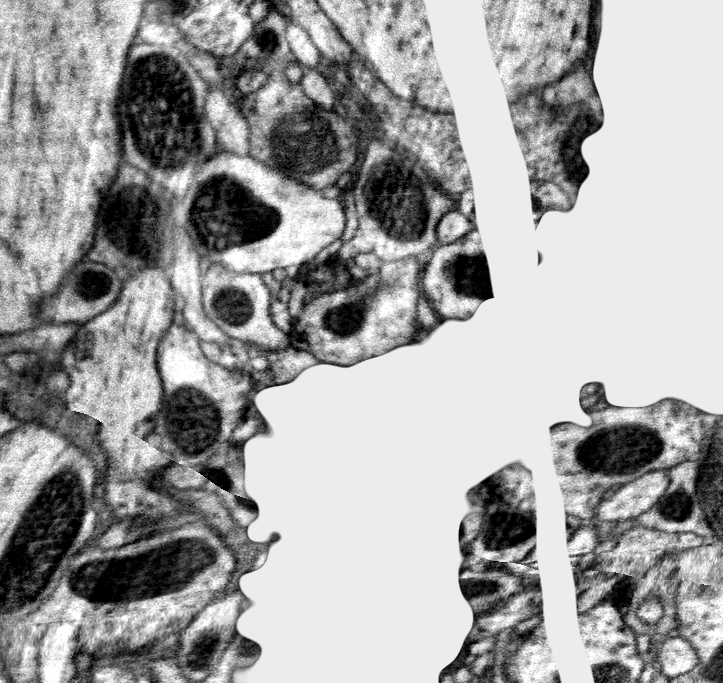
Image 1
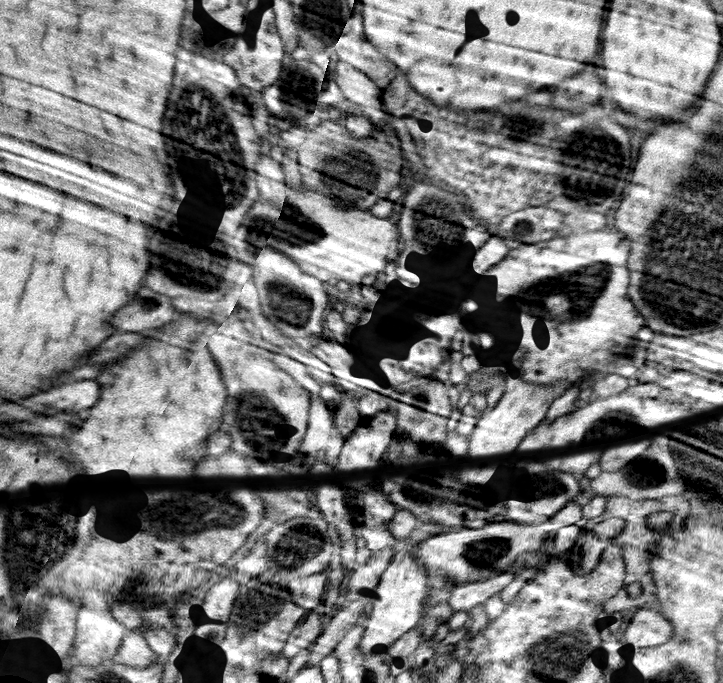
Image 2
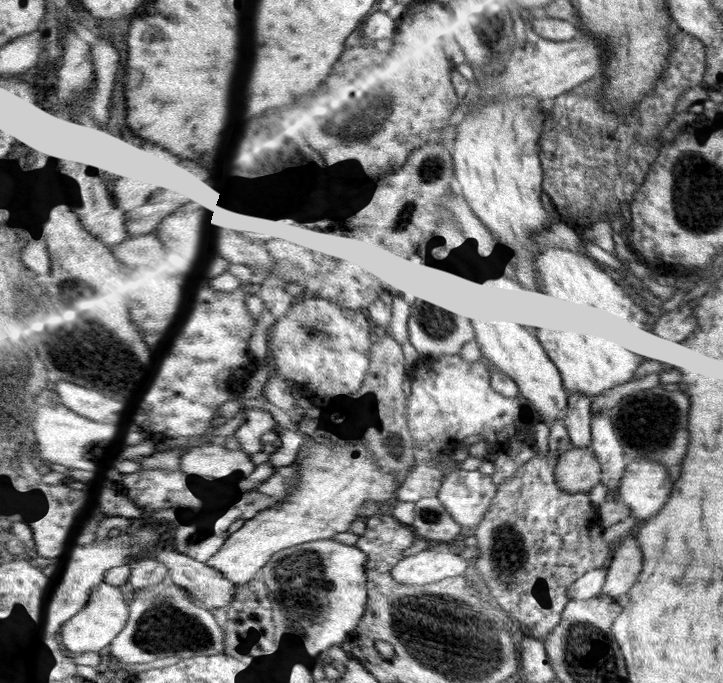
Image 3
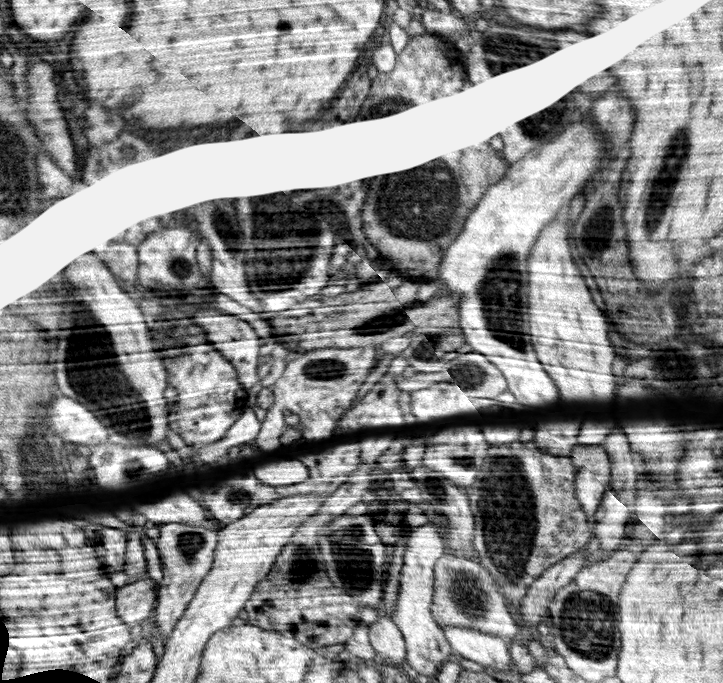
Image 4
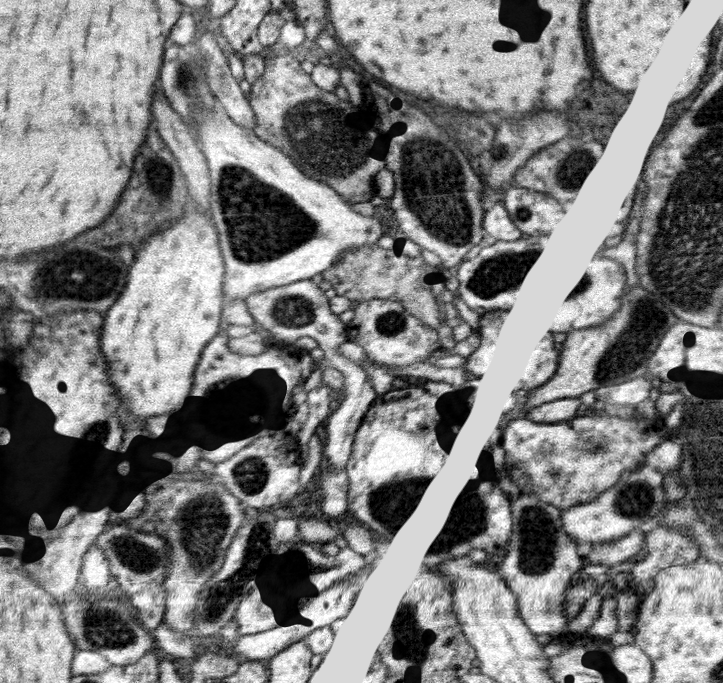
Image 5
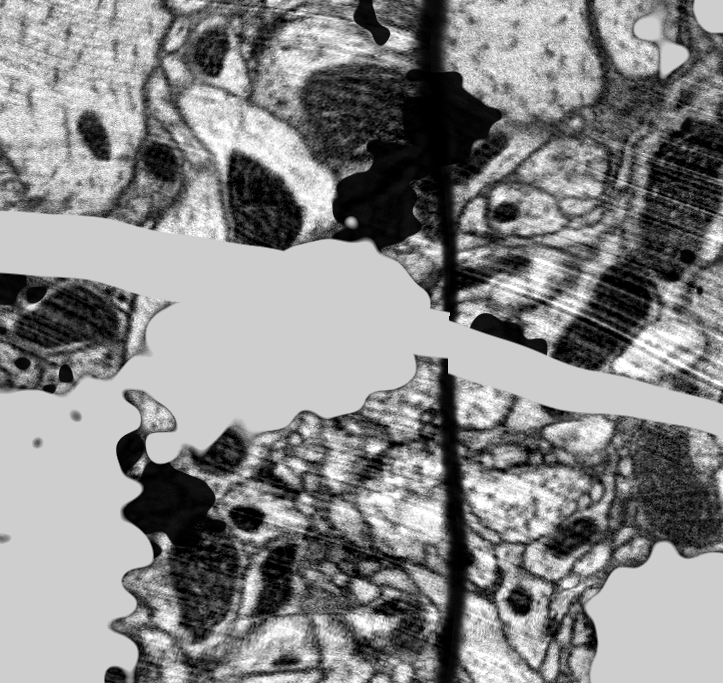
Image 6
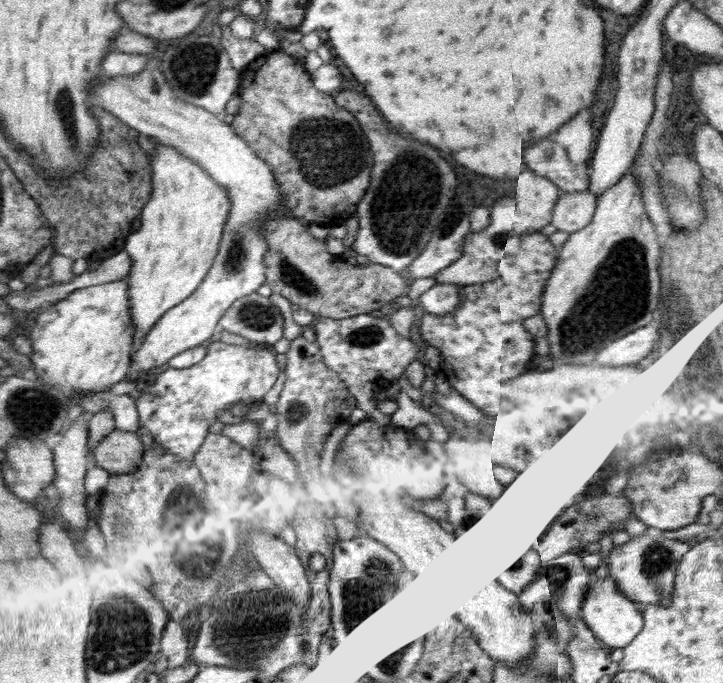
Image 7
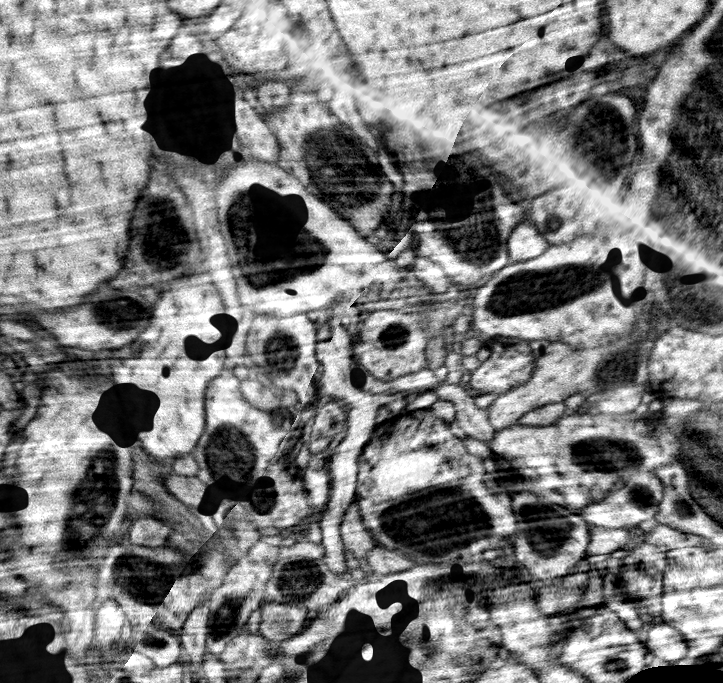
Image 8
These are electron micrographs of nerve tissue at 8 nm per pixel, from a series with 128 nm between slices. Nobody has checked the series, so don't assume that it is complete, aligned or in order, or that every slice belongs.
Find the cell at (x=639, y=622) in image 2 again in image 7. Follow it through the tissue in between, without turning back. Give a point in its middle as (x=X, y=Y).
(x=617, y=621)

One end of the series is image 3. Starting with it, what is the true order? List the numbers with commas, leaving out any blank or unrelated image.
3, 7, 4, 6, 5, 8, 1, 2

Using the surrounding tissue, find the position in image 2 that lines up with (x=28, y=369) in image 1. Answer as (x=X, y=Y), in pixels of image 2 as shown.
(x=47, y=384)

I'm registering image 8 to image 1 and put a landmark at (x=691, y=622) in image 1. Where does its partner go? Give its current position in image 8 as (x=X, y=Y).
(x=686, y=612)

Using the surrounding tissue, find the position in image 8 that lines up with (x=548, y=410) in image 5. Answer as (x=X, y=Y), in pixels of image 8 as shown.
(x=532, y=416)

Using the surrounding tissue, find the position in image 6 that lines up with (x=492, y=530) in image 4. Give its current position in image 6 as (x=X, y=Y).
(x=221, y=583)

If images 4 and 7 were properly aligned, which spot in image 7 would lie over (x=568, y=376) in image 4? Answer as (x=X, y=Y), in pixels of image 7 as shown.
(x=163, y=302)

